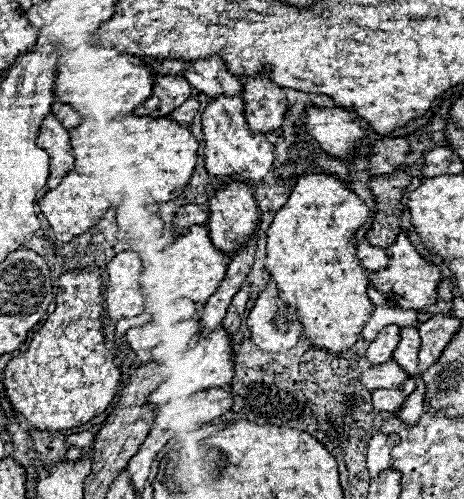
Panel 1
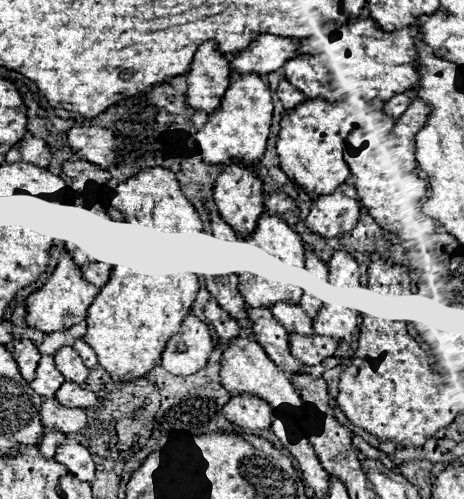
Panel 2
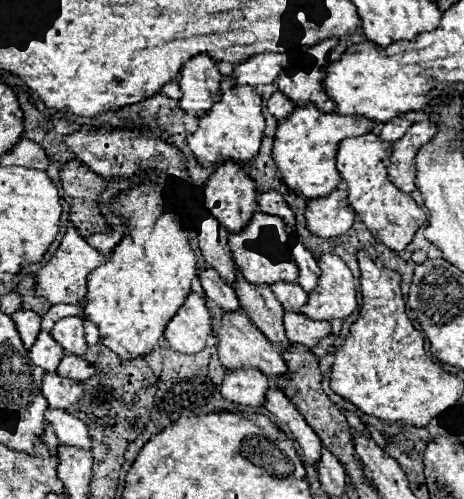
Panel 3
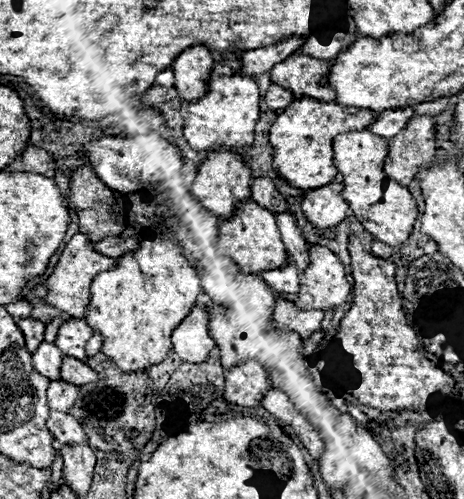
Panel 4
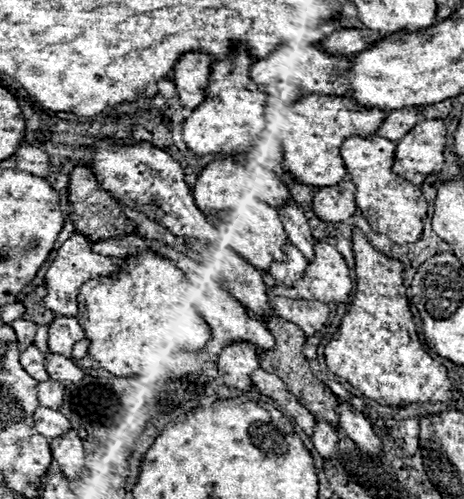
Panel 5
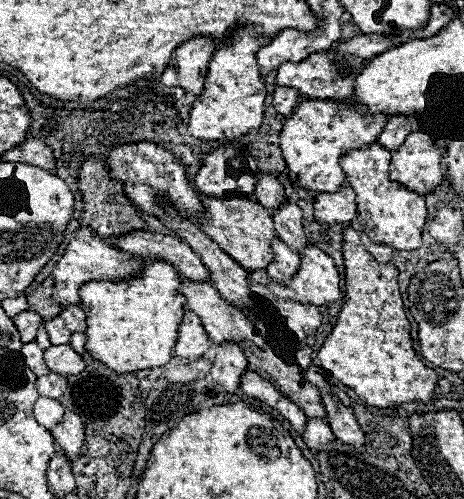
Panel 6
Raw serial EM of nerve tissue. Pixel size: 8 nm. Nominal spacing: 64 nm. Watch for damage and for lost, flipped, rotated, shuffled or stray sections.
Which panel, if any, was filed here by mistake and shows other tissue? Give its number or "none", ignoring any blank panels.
none

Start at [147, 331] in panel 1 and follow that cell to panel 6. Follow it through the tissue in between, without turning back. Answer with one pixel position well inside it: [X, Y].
[301, 320]

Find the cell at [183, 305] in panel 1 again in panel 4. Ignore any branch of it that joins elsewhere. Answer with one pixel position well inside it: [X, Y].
[285, 280]

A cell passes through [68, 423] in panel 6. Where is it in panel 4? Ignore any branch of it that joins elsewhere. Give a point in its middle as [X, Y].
[80, 463]

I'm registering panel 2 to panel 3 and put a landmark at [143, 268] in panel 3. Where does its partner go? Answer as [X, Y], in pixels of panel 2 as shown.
[138, 300]

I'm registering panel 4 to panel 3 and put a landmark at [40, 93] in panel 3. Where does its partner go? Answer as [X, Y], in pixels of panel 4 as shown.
[45, 100]

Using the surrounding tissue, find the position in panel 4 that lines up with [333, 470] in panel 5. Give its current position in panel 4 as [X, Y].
[336, 483]

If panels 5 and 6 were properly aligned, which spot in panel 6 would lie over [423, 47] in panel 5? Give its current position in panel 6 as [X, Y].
[420, 54]

